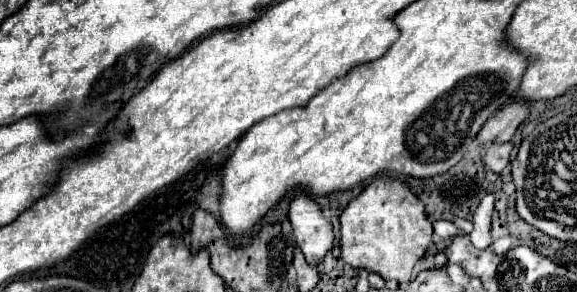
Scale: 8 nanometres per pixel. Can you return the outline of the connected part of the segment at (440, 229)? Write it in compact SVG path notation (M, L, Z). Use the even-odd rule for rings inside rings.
M435 221L433 223L433 229L435 233L441 237L441 239L451 239L455 235L465 235L461 229L457 229L451 221Z

